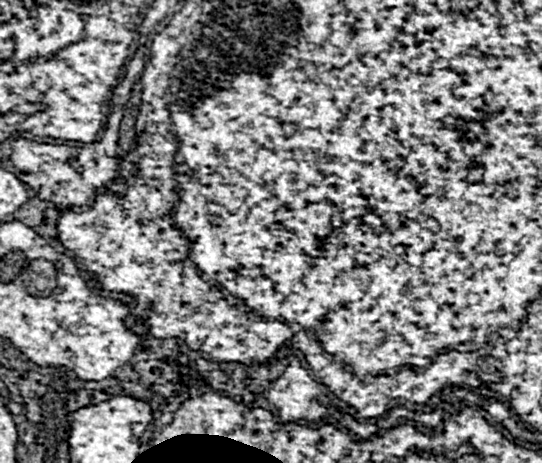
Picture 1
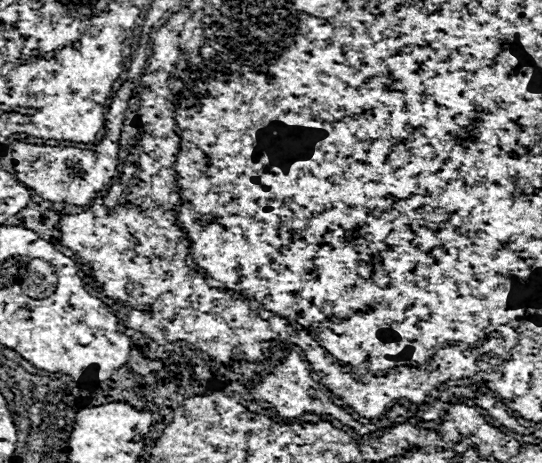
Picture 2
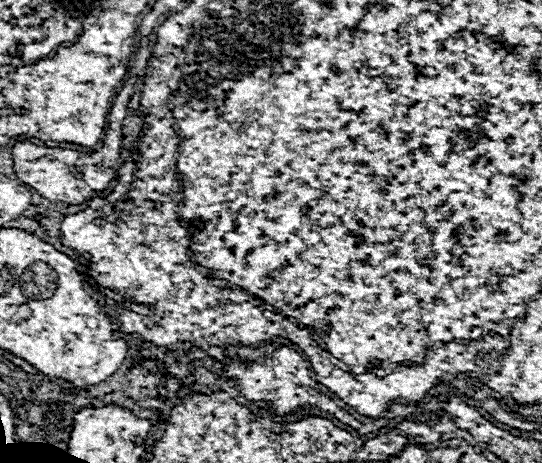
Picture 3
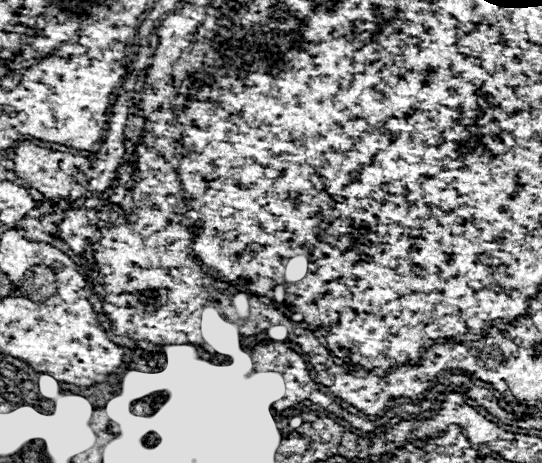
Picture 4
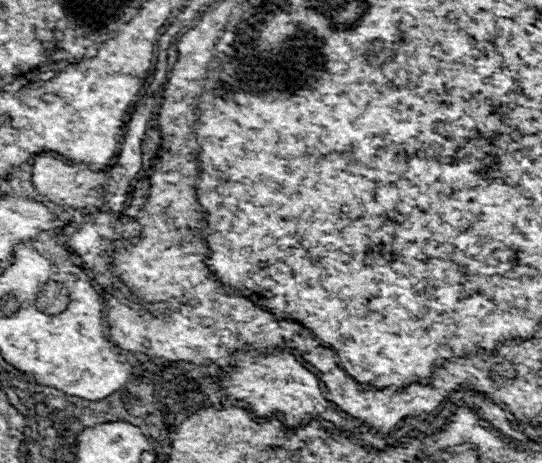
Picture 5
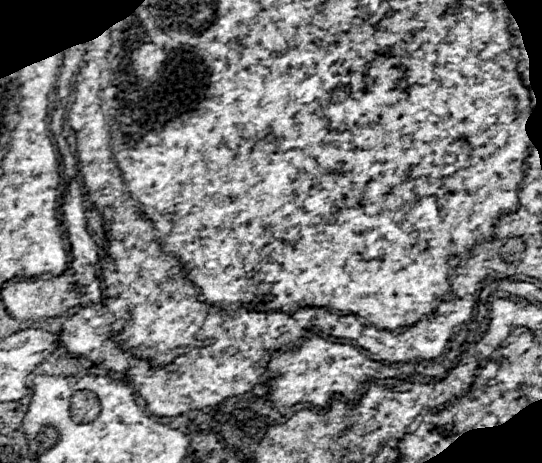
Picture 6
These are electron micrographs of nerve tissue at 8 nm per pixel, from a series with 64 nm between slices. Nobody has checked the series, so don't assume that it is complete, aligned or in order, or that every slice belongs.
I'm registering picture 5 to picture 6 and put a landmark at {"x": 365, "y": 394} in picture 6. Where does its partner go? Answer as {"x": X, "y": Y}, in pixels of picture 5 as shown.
{"x": 304, "y": 425}

